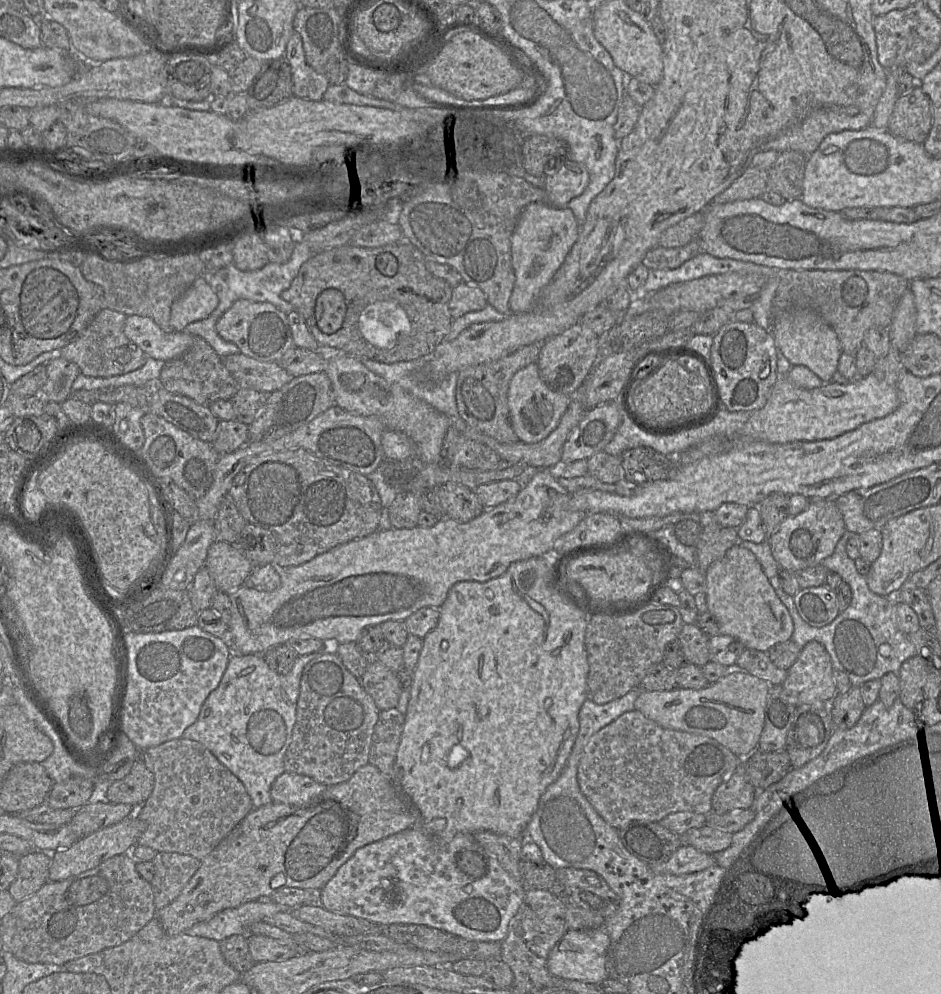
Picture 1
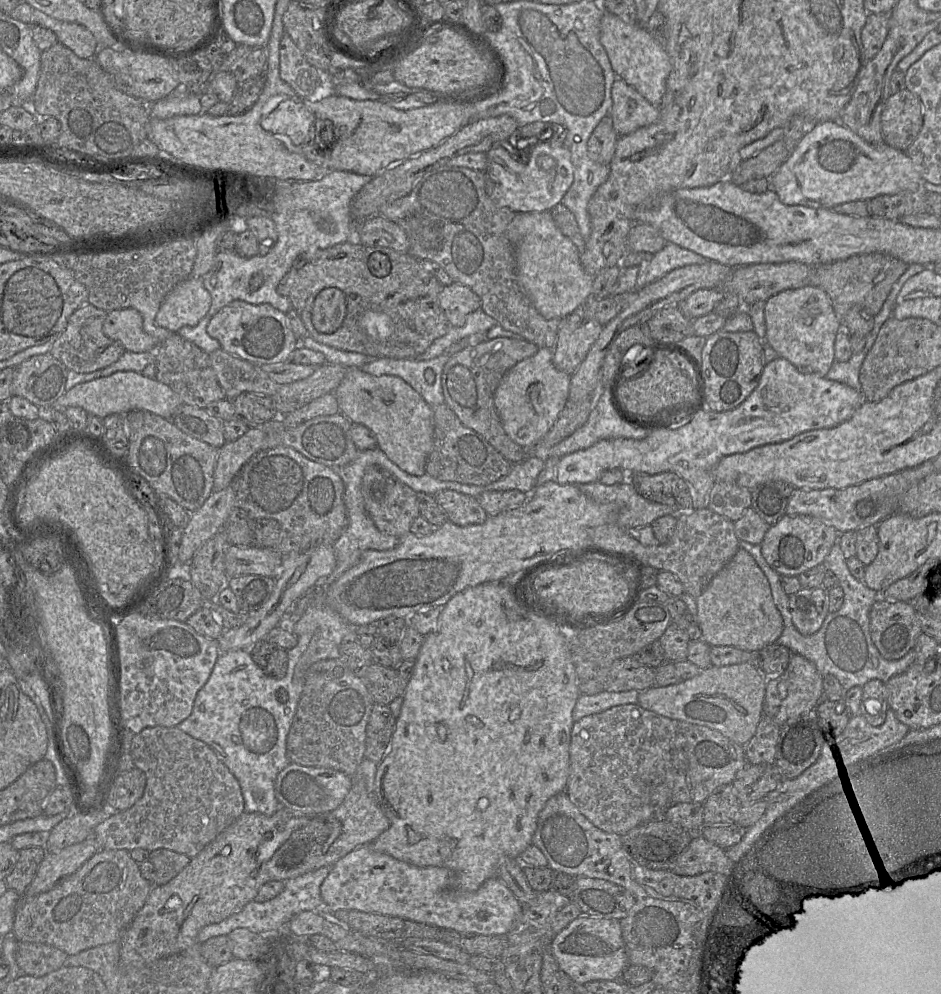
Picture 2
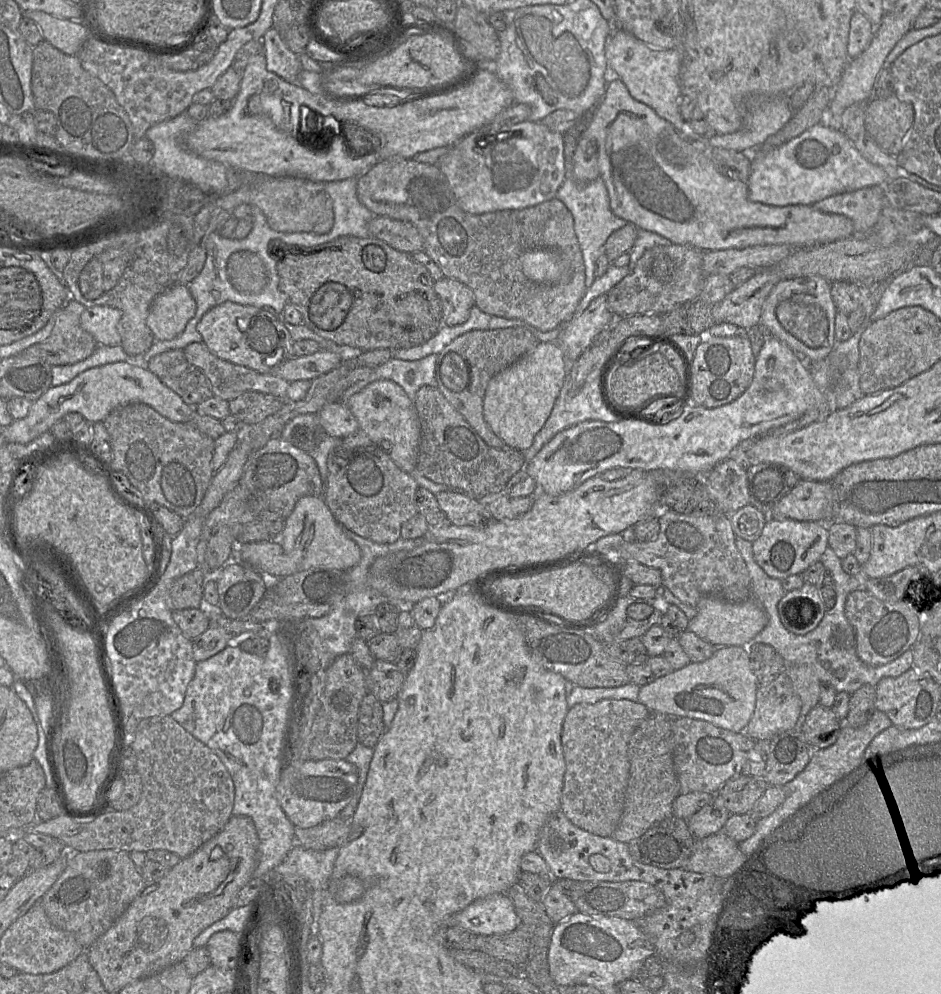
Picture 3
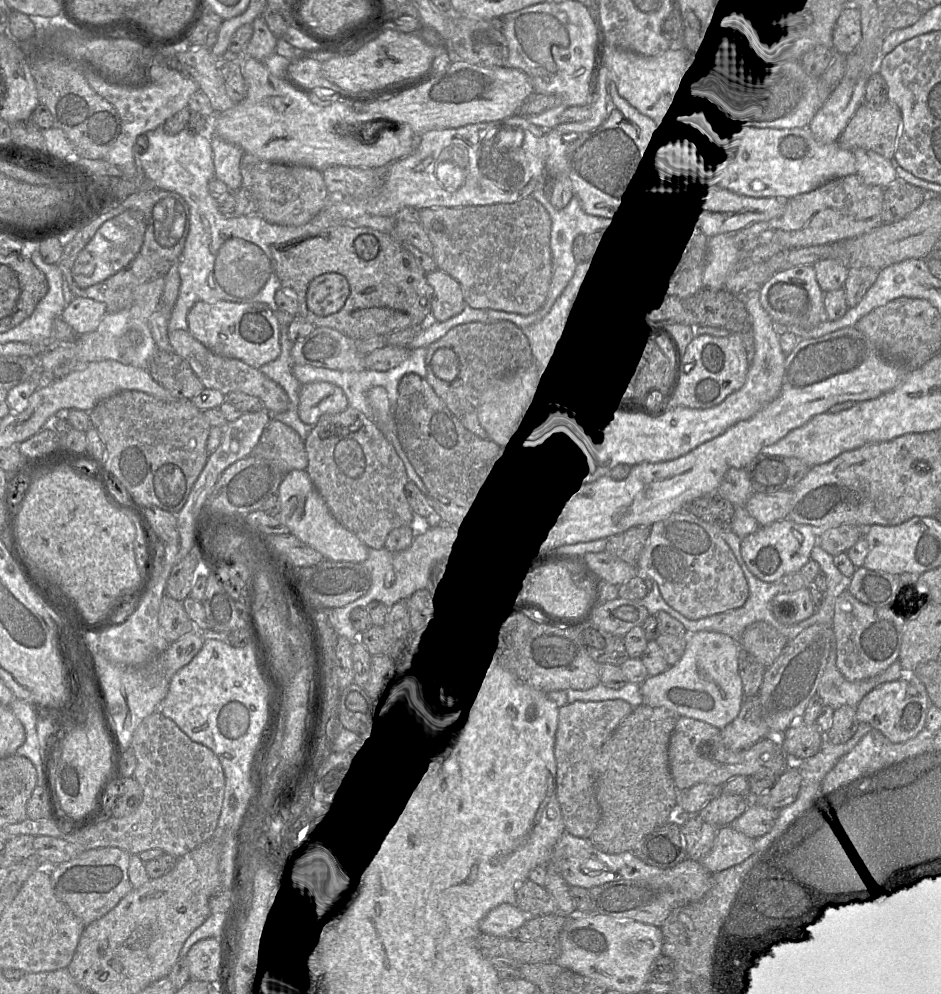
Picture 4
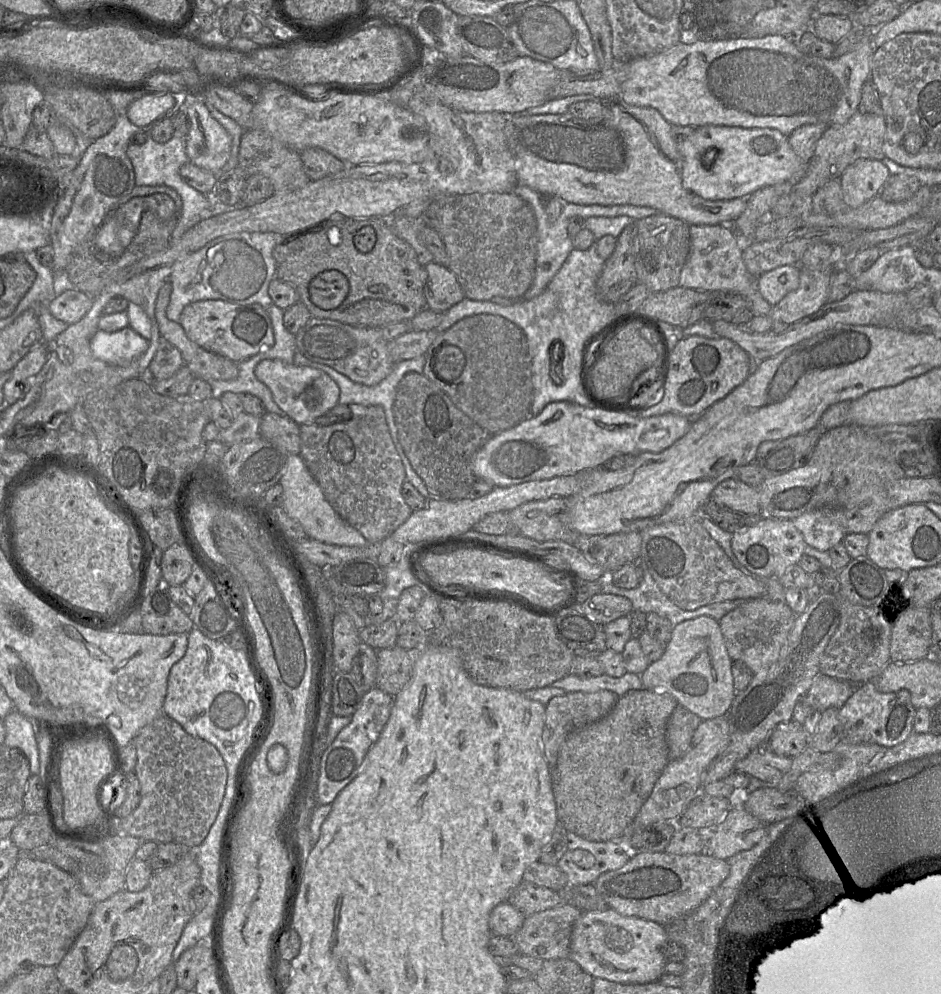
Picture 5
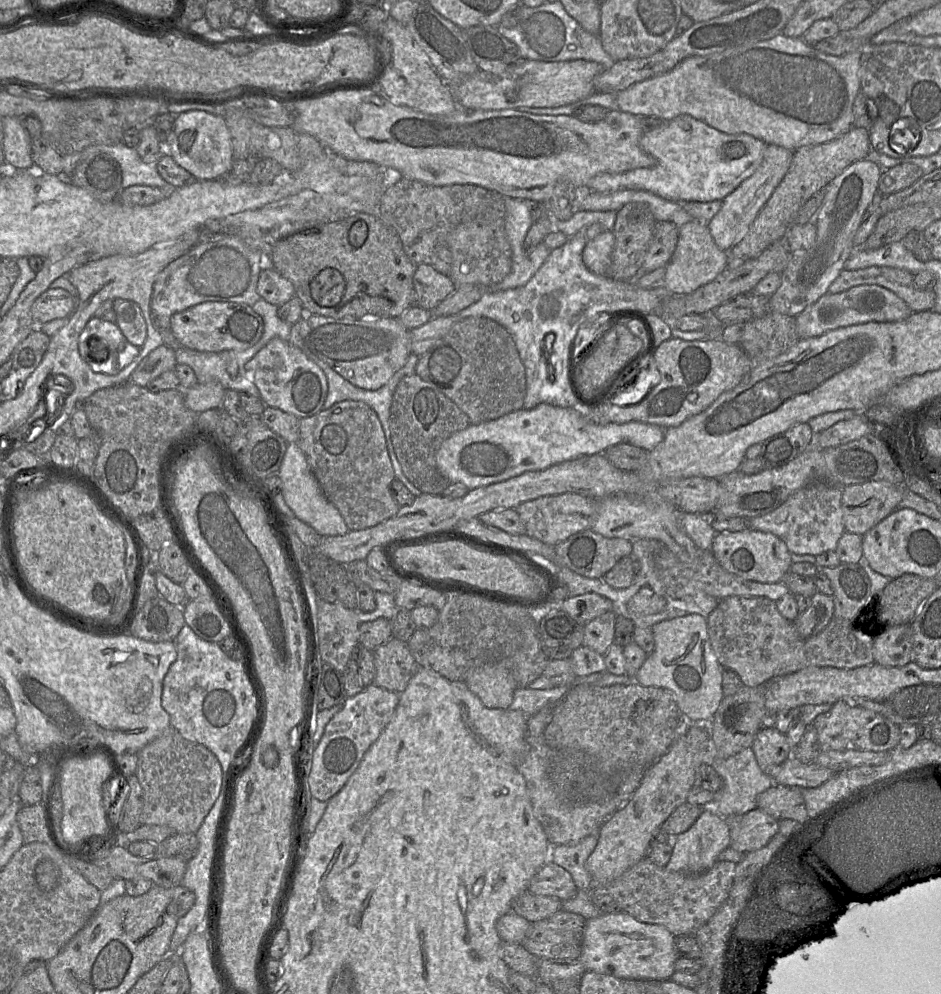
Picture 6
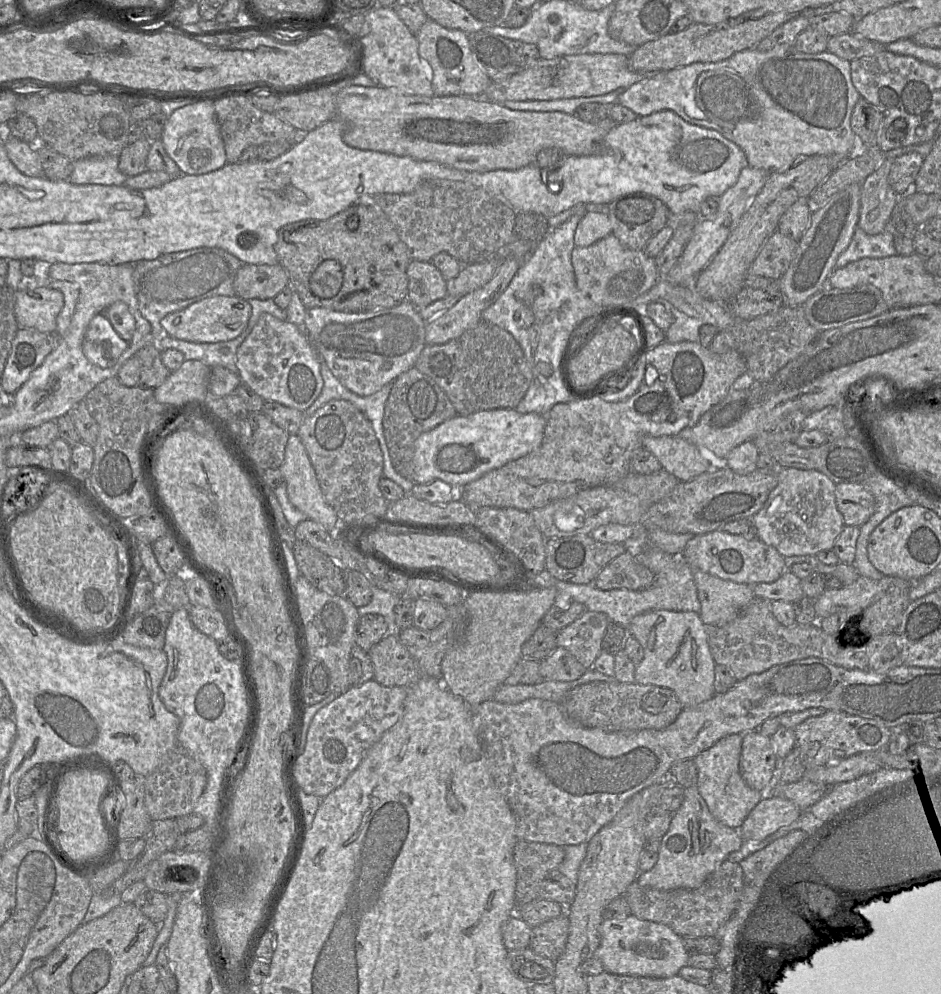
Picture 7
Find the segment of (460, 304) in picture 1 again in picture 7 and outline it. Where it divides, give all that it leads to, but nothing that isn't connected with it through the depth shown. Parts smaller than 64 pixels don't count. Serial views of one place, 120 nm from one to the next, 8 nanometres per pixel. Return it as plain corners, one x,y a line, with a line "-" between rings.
411,260
407,267
407,300
417,309
448,295
448,282
431,262

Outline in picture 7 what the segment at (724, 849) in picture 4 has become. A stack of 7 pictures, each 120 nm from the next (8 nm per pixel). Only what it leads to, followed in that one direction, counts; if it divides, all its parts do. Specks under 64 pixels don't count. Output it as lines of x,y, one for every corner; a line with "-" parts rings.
766,794
745,818
739,832
743,840
764,840
797,820
801,810
790,800

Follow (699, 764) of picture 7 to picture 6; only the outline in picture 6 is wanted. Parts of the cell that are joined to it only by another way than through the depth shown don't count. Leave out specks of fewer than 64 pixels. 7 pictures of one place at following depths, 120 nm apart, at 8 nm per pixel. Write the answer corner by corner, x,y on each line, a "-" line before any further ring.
751,748
743,749
739,753
726,759
712,759
710,765
723,780
723,786
715,793
711,807
722,818
743,815
757,808
757,797
768,788
776,784
769,773
759,767

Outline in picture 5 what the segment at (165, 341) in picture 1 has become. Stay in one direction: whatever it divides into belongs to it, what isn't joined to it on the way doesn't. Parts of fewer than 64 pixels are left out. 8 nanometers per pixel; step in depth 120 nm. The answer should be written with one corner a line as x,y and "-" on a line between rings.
78,289
67,290
56,296
48,305
50,313
68,325
80,321
91,309
93,297

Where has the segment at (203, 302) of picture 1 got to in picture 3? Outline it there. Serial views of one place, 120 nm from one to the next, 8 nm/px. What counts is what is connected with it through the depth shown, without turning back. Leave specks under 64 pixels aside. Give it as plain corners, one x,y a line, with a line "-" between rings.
175,283
156,296
146,324
156,340
169,340
185,329
195,312
196,303
188,285

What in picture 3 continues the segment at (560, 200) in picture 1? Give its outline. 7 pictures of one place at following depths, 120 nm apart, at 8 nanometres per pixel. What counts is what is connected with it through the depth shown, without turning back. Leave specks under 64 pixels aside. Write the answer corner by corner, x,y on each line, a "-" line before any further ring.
530,120
502,128
497,133
488,132
487,127
482,127
451,146
437,166
456,197
458,206
468,213
524,209
556,198
565,180
564,139
562,134
550,130
541,122

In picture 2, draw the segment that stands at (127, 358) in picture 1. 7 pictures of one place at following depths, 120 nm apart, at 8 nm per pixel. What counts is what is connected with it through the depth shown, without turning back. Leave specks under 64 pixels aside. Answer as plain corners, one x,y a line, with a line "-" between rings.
90,303
76,309
69,317
65,330
54,341
50,354
68,370
78,373
93,372
116,362
126,350
120,343
104,334
103,323
107,313

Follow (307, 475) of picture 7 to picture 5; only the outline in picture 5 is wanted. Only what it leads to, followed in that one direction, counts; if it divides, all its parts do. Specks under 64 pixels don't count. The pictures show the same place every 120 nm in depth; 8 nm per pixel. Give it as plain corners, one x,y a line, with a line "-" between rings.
300,455
287,456
285,471
279,483
283,489
282,507
292,519
301,524
308,538
338,546
363,547
368,544
363,535
332,508

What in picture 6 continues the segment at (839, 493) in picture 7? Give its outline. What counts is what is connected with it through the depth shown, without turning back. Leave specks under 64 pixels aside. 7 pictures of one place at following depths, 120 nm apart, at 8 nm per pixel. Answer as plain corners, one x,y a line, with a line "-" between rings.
885,481
841,488
845,530
861,536
899,508
906,489

